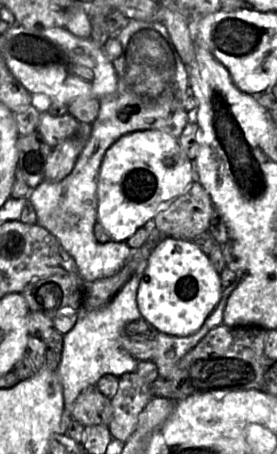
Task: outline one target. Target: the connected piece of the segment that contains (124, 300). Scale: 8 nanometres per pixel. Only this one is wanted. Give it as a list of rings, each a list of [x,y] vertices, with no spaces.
[[[132,276],[104,307],[95,310],[77,311],[74,327],[63,335],[63,351],[57,374],[63,387],[64,411],[60,433],[66,435],[71,420],[73,403],[78,394],[87,386],[95,385],[104,374],[120,377],[125,373],[135,372],[139,361],[128,354],[120,345],[124,327],[131,321],[141,318],[137,307],[137,289],[140,277]]]

